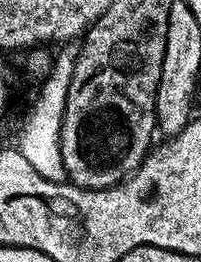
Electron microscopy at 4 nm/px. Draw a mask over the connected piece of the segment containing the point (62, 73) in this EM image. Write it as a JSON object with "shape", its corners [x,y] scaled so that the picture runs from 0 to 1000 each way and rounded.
{"shape":[[[318,168],[299,187],[313,191],[299,195],[294,221],[279,233],[269,221],[264,244],[229,282],[239,294],[219,302],[214,328],[199,332],[194,359],[179,363],[174,389],[159,393],[154,420],[139,424],[134,450],[114,462],[114,496],[100,500],[95,542],[85,542],[95,584],[124,592],[124,607],[144,607],[164,653],[184,653],[184,668],[224,668],[224,683],[249,691],[313,691],[333,672],[303,607],[294,519],[303,515],[303,469],[323,424],[323,378],[343,347],[353,290],[373,267],[383,214],[368,168]]]}

